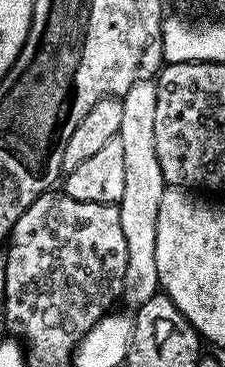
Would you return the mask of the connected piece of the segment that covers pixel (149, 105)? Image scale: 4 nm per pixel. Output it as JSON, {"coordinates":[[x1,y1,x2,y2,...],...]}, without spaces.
{"coordinates":[[153,81,137,82,122,95,124,121,118,139,124,144,124,196,117,202,124,240,128,243,128,264,120,299,127,311,137,312,160,292,156,272,156,216,160,216,160,196,168,189,156,160,156,92]]}

